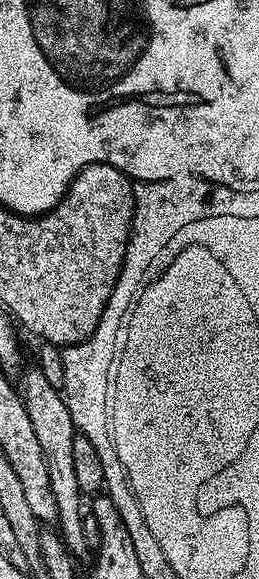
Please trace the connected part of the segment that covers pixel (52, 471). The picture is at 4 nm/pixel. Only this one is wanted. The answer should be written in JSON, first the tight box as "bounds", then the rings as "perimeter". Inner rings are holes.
{"bounds":[21,367,89,557],"perimeter":[[[30,367],[29,377],[25,380],[25,388],[21,392],[21,401],[25,403],[27,418],[31,418],[31,426],[35,430],[35,438],[43,449],[43,458],[47,462],[47,478],[51,478],[51,495],[55,497],[57,507],[56,523],[61,524],[59,535],[65,542],[66,548],[74,557],[89,556],[85,535],[83,535],[83,497],[77,479],[75,479],[75,466],[71,442],[79,435],[77,427],[71,422],[71,410],[67,410],[65,397],[47,378],[43,378],[40,368]]]}

